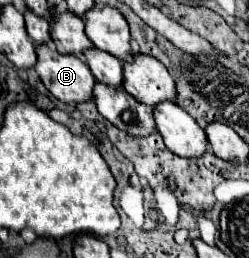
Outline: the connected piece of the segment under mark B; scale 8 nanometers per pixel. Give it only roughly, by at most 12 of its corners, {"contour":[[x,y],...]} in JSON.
{"contour":[[37,45],[37,71],[63,103],[93,97],[95,77],[77,55]]}

